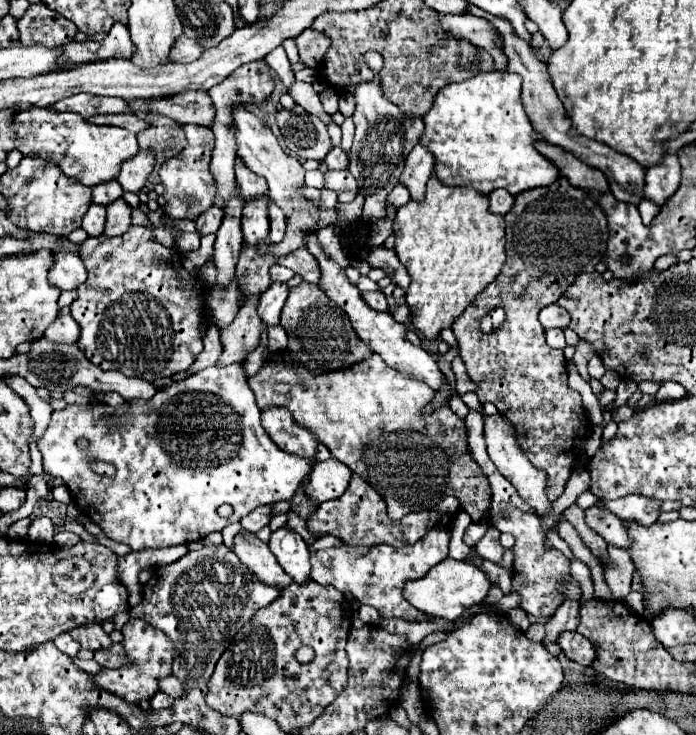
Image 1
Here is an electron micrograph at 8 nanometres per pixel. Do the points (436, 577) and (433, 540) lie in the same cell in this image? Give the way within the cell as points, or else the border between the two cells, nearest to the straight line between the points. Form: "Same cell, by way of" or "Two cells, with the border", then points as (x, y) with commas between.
Two cells, with the border (433, 618), (433, 616), (416, 609), (414, 605), (406, 601), (404, 585), (408, 581), (421, 579), (434, 565), (438, 565), (438, 563), (449, 557)

